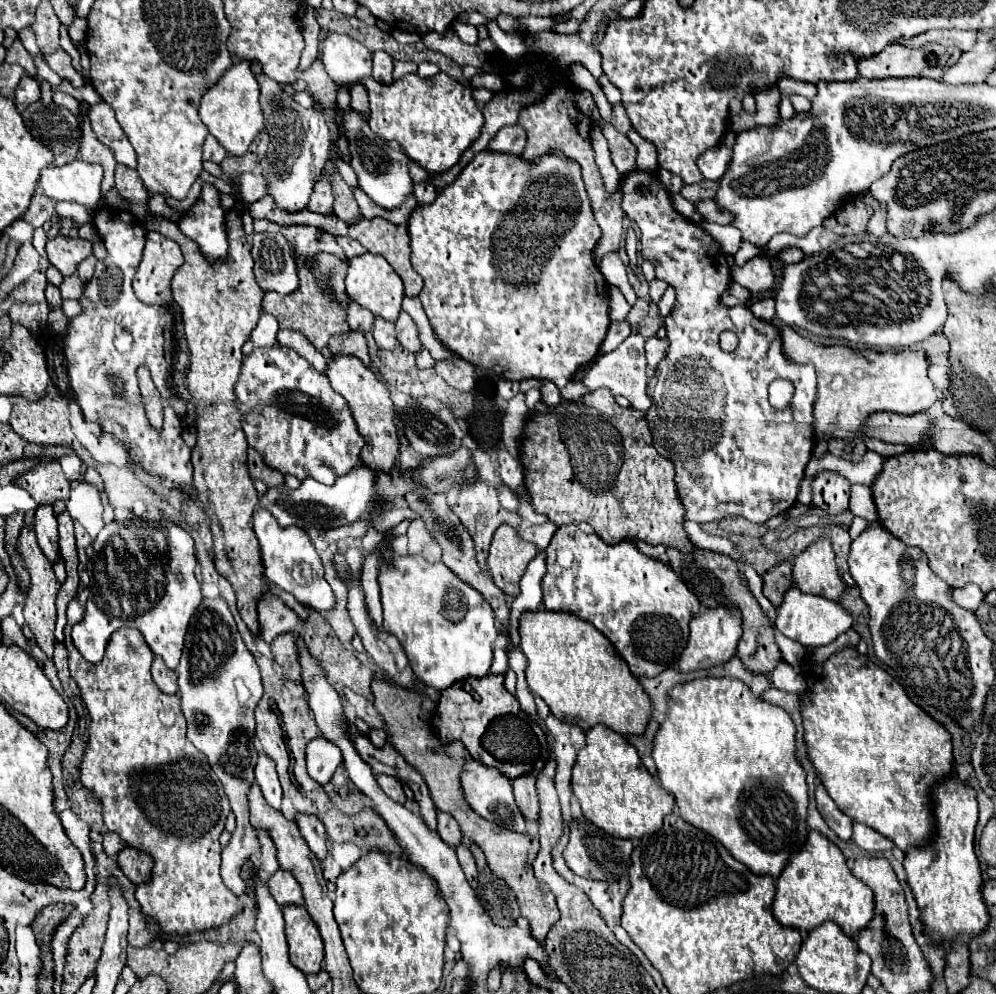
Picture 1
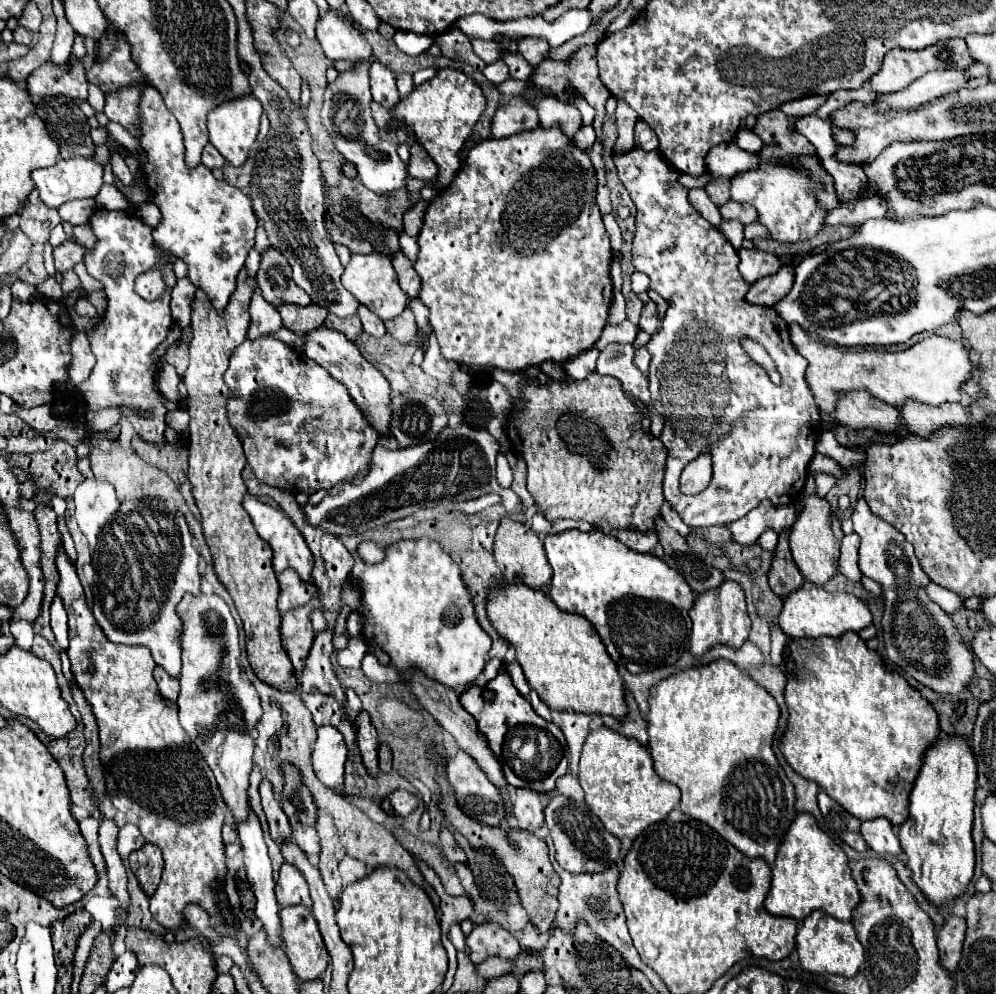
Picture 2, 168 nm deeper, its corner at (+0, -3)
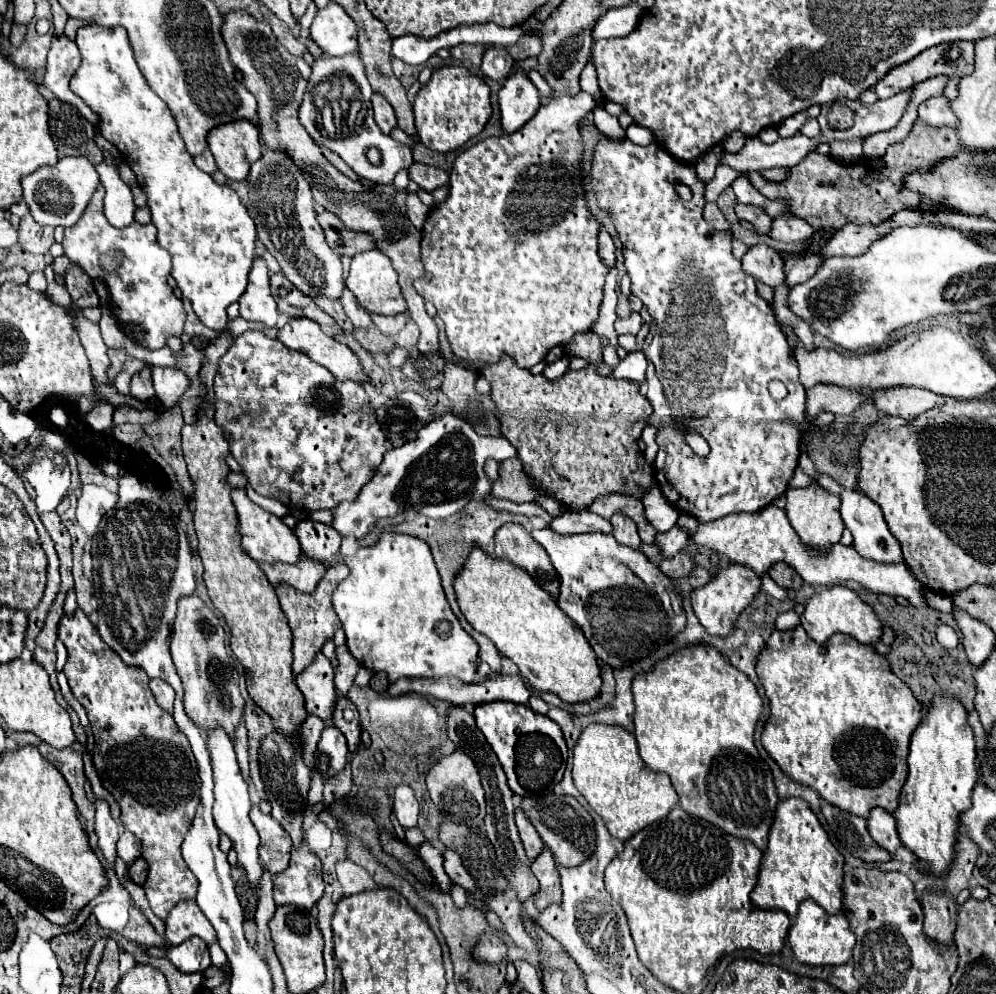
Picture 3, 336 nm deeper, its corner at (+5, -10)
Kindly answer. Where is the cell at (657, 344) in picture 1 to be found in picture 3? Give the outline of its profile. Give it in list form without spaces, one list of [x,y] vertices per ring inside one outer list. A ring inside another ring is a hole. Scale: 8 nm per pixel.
[[[630,352],[624,360],[620,360],[620,364],[614,370],[614,378],[626,378],[636,382],[644,382],[644,374],[646,374],[646,358],[642,356],[642,352]]]

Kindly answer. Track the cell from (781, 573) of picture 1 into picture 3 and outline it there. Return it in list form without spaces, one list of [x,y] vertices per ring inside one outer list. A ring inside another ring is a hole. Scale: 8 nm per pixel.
[[[776,562],[776,564],[768,570],[768,574],[770,574],[772,580],[774,580],[778,586],[782,586],[784,590],[798,590],[798,588],[802,586],[800,574],[798,574],[792,566],[788,566],[788,564],[784,564],[784,562]]]

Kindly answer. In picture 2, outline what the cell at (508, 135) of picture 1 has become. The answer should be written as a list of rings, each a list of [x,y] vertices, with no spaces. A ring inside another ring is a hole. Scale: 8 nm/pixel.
[[[517,95],[505,101],[505,105],[497,109],[491,125],[491,137],[493,139],[511,137],[523,131],[533,131],[537,127],[539,127],[539,119],[535,107]]]

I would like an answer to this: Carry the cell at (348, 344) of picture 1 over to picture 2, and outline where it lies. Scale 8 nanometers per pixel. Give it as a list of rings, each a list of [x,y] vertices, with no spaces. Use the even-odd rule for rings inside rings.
[[[329,313],[327,319],[325,319],[325,327],[343,333],[343,335],[345,335],[347,339],[351,339],[351,341],[355,341],[357,335],[363,331],[363,329],[361,329],[361,321],[359,321],[357,315],[355,315],[355,317],[349,317],[349,319],[339,319],[339,317],[335,317],[335,315]]]

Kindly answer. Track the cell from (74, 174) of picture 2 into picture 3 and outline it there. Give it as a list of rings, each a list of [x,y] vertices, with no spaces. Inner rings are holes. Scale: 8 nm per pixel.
[[[84,156],[60,158],[56,166],[42,166],[36,172],[22,178],[24,202],[30,208],[32,218],[44,226],[72,226],[84,214],[92,194],[96,192],[100,180],[96,168]]]

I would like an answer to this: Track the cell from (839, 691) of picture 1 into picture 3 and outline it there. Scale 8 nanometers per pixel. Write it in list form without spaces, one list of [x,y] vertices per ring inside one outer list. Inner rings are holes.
[[[798,624],[796,628],[792,630],[774,630],[764,646],[764,650],[758,654],[756,658],[756,674],[760,678],[760,684],[764,686],[764,692],[770,700],[770,716],[764,724],[764,732],[762,732],[762,746],[766,748],[766,752],[770,754],[770,758],[782,768],[782,772],[786,772],[792,780],[816,790],[826,802],[850,812],[850,814],[856,814],[856,816],[862,816],[862,818],[868,818],[870,810],[876,808],[876,806],[882,806],[884,810],[888,812],[894,812],[896,806],[898,806],[898,796],[900,796],[900,790],[906,782],[906,774],[908,774],[908,766],[906,766],[906,758],[908,758],[908,746],[910,746],[910,736],[914,732],[914,728],[920,724],[922,720],[922,712],[920,712],[920,702],[914,698],[912,690],[908,688],[906,682],[902,682],[890,668],[888,660],[884,656],[880,656],[872,646],[866,646],[866,644],[860,644],[856,638],[848,636],[848,634],[832,634],[830,640],[820,646],[816,644],[814,640],[808,638],[806,630]]]

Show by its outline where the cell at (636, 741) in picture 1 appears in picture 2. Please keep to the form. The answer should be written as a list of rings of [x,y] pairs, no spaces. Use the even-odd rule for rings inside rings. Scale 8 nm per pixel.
[[[627,691],[625,699],[627,699],[629,715],[625,719],[621,719],[621,721],[615,721],[613,717],[603,717],[603,725],[617,731],[617,733],[621,733],[621,735],[637,739],[645,749],[649,749],[647,747],[647,721],[643,719],[643,715],[637,709],[637,703],[635,703],[635,699],[633,699],[633,695],[629,691]]]

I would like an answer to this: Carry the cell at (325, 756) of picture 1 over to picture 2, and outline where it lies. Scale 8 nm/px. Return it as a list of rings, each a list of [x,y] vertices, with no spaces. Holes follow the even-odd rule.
[[[319,727],[319,737],[313,747],[313,769],[317,779],[331,789],[341,789],[345,761],[347,747],[341,733],[333,727]]]

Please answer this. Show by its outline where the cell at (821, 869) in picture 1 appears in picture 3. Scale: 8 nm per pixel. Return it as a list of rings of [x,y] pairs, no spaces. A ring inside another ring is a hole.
[[[786,798],[776,806],[776,816],[770,828],[768,846],[762,854],[752,902],[760,908],[778,908],[788,916],[796,916],[798,904],[814,898],[828,914],[842,910],[842,866],[844,858],[830,842],[810,804],[802,798]]]

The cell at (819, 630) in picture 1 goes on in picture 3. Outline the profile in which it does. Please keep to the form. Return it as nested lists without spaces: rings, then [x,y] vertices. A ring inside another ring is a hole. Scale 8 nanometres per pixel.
[[[840,584],[812,596],[806,602],[804,614],[800,616],[800,624],[804,626],[808,636],[818,644],[824,644],[836,632],[850,634],[860,644],[876,644],[882,636],[882,622],[880,622],[878,614],[874,612],[874,608],[870,604],[862,602],[854,590],[850,590],[848,586],[840,586]]]

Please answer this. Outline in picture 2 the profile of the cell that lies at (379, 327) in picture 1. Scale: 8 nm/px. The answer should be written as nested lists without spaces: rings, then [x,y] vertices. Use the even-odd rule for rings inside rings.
[[[363,305],[359,307],[359,319],[363,323],[363,331],[367,335],[371,335],[371,337],[377,337],[379,339],[379,337],[383,337],[387,333],[383,321],[375,313],[371,313],[367,307],[363,307]]]

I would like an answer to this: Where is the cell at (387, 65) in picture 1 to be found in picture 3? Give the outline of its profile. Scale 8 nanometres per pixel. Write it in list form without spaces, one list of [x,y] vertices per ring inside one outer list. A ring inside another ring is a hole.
[[[374,94],[372,108],[374,108],[374,118],[376,118],[376,124],[380,126],[380,130],[384,134],[390,134],[390,130],[396,128],[396,116],[394,116],[394,110],[388,104],[388,100],[380,94]]]

